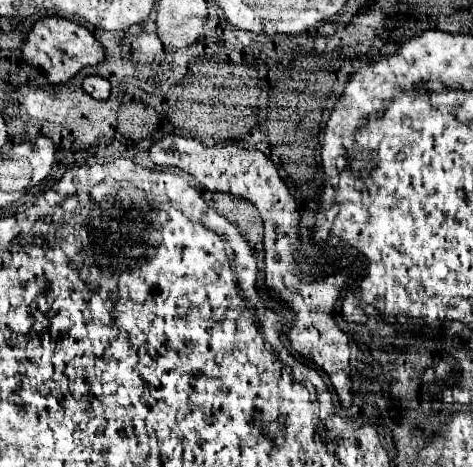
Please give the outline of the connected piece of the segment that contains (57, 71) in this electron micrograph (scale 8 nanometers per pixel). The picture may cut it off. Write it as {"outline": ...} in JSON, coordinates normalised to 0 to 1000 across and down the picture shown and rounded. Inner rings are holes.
{"outline":[[[95,36],[74,49],[66,71],[57,75],[53,92],[44,96],[49,131],[74,148],[87,148],[104,178],[137,178],[154,161],[163,161],[184,139],[205,139],[222,113],[205,84],[171,54],[129,41],[129,36]]]}

